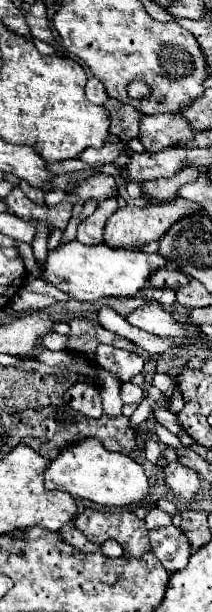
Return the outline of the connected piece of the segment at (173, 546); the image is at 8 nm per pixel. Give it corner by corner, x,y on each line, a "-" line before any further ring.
174,525
150,531
150,545
152,553
162,563
168,575
184,569
184,565
188,565
188,559
192,555
190,541
182,533
182,529

